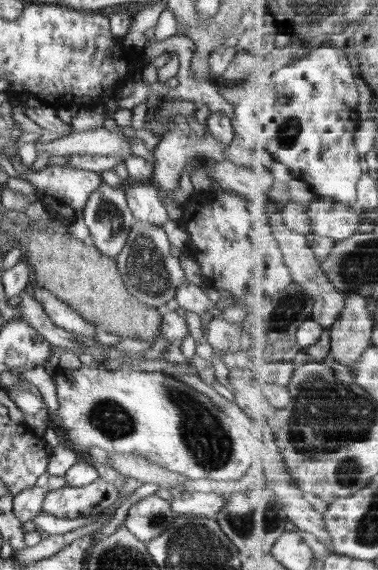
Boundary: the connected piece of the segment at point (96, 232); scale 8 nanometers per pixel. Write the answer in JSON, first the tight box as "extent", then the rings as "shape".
{"extent":[83,184,135,258],"shape":[[[103,184],[87,199],[83,213],[84,223],[90,230],[89,242],[96,246],[104,255],[117,258],[128,241],[131,228],[135,225],[133,214],[130,212],[122,189],[115,189]]]}

